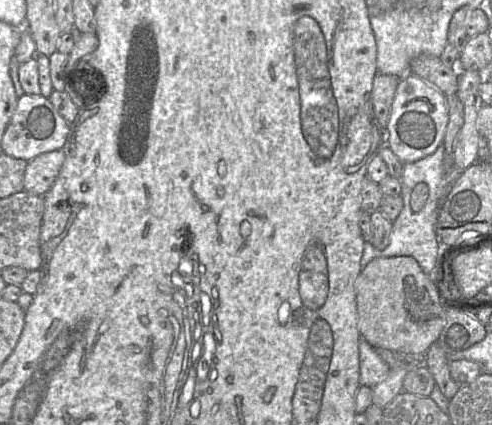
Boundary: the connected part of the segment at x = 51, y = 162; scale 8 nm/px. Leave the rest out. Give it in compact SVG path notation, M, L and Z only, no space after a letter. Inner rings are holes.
M62 149L42 153L27 164L24 174L24 190L43 196L54 184L63 165Z

